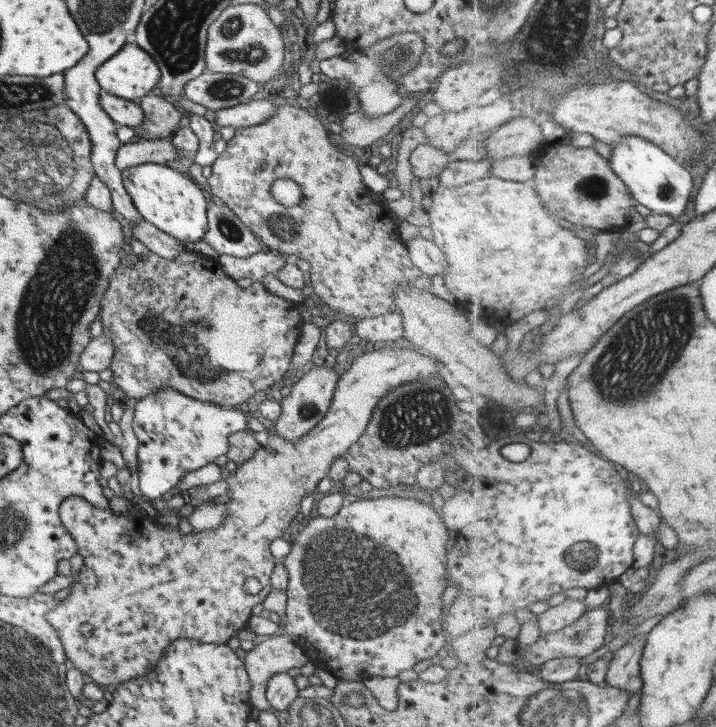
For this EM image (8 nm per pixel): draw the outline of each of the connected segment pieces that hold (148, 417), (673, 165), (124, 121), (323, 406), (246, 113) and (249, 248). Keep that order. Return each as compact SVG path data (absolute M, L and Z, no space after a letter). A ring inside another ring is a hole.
M171 387L160 388L135 400L132 405L131 428L137 439L138 486L141 494L150 500L169 492L186 472L225 455L228 436L248 429L245 409L223 408L211 401L195 400Z
M626 136L613 147L611 154L610 165L631 190L638 203L650 209L652 213L669 214L673 217L685 214L691 200L691 192L695 188L693 176L669 152L665 152L662 146L640 136Z
M101 94L98 99L101 110L111 118L116 126L133 129L141 125L143 112L141 112L137 101L125 100L111 94Z
M315 366L293 383L288 395L282 397L280 400L281 413L273 422L271 431L278 434L287 442L295 442L306 432L309 432L309 429L313 428L323 418L323 415L329 408L330 400L334 394L334 388L339 376L334 370L335 366Z
M264 92L246 104L215 111L215 124L218 127L233 129L263 124L275 114L271 94Z
M207 195L207 230L203 242L212 246L219 255L245 258L260 251L254 233L247 228L217 197Z

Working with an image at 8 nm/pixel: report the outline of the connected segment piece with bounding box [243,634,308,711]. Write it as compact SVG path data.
M287 634L268 636L268 639L253 645L243 658L245 673L251 683L248 692L250 706L265 711L270 708L264 695L269 677L300 668L308 662L303 648Z

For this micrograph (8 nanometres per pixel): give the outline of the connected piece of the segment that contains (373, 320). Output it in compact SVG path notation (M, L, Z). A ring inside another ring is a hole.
M399 312L367 316L352 323L356 343L386 342L391 344L402 337L404 332L404 322Z

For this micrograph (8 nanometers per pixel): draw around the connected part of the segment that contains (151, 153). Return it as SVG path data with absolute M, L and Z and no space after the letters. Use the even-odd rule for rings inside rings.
M167 139L133 140L121 144L116 150L114 165L117 170L125 170L130 166L163 163L166 160L179 158L179 152Z

